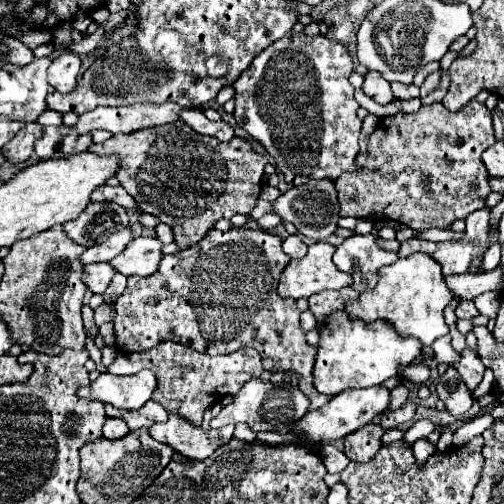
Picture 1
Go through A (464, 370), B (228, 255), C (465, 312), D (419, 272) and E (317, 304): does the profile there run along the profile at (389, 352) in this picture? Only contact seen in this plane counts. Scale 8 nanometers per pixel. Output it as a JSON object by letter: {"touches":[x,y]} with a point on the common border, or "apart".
{"A":"apart","B":{"touches":[313,376]},"C":"apart","D":{"touches":[386,322]},"E":{"touches":[331,314]}}

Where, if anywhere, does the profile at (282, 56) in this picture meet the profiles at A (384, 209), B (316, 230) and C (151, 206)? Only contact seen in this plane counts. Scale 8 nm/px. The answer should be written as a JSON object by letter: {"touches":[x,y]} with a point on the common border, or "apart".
{"A":{"touches":[348,171]},"B":{"touches":[314,179]},"C":{"touches":[268,156]}}

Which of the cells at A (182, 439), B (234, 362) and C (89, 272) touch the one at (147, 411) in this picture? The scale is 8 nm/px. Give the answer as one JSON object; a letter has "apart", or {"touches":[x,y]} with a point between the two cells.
{"A":{"touches":[161,422]},"B":{"touches":[161,405]},"C":"apart"}

